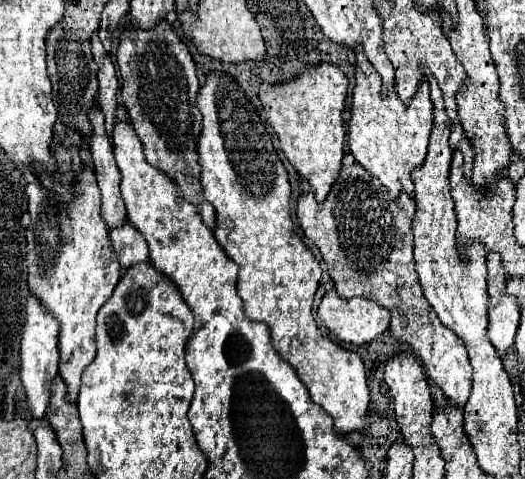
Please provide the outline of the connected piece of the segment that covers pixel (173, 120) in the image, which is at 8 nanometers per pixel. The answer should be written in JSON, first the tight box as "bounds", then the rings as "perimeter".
{"bounds":[116,22,216,230],"perimeter":[[[160,22],[152,30],[136,30],[130,24],[120,36],[116,62],[122,74],[122,100],[132,126],[144,144],[146,162],[164,172],[182,190],[182,198],[198,208],[202,222],[214,230],[216,212],[202,196],[202,168],[198,164],[202,114],[196,106],[196,94],[200,84],[186,44],[168,22]]]}

